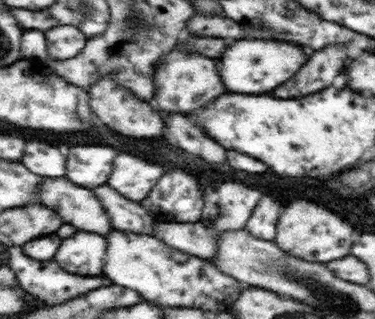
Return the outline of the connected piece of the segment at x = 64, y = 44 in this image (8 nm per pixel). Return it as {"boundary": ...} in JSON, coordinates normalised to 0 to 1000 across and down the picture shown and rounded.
{"boundary":[[[160,78],[128,100],[133,169],[155,188],[203,182],[219,169],[235,138],[235,116],[219,91],[197,78]]]}

